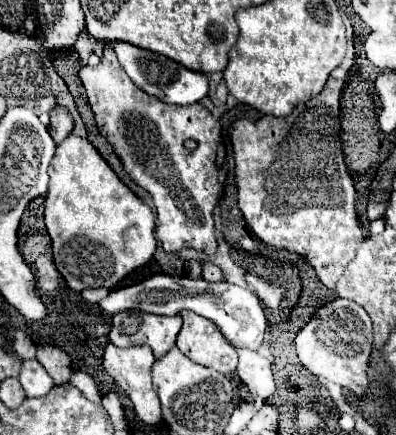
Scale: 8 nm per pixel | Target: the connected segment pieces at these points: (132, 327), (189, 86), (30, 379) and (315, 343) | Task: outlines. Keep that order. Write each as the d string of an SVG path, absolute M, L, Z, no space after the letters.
M118 312L112 318L110 342L126 346L148 344L154 350L154 356L164 356L174 344L180 332L180 316L152 316L146 312Z
M108 42L108 44L102 44L102 48L110 48L116 54L120 66L126 70L128 78L136 86L140 86L146 94L150 94L166 104L188 106L188 104L202 100L208 94L208 78L204 74L196 74L194 70L188 70L188 68L172 62L170 58L164 58L162 54L152 54L148 50L130 46L128 42Z
M38 360L22 362L20 384L22 384L28 398L46 396L54 386L52 378L48 376L48 372L44 370L44 366Z
M336 298L318 308L310 322L296 334L296 350L302 366L312 374L344 386L356 396L368 394L366 364L372 352L372 320L360 304Z

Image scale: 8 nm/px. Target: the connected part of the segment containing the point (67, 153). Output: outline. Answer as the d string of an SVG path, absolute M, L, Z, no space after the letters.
M70 134L62 140L56 146L48 174L50 182L44 202L46 230L52 238L54 264L74 292L100 286L114 288L128 272L152 258L156 252L154 212L116 176L86 138Z

